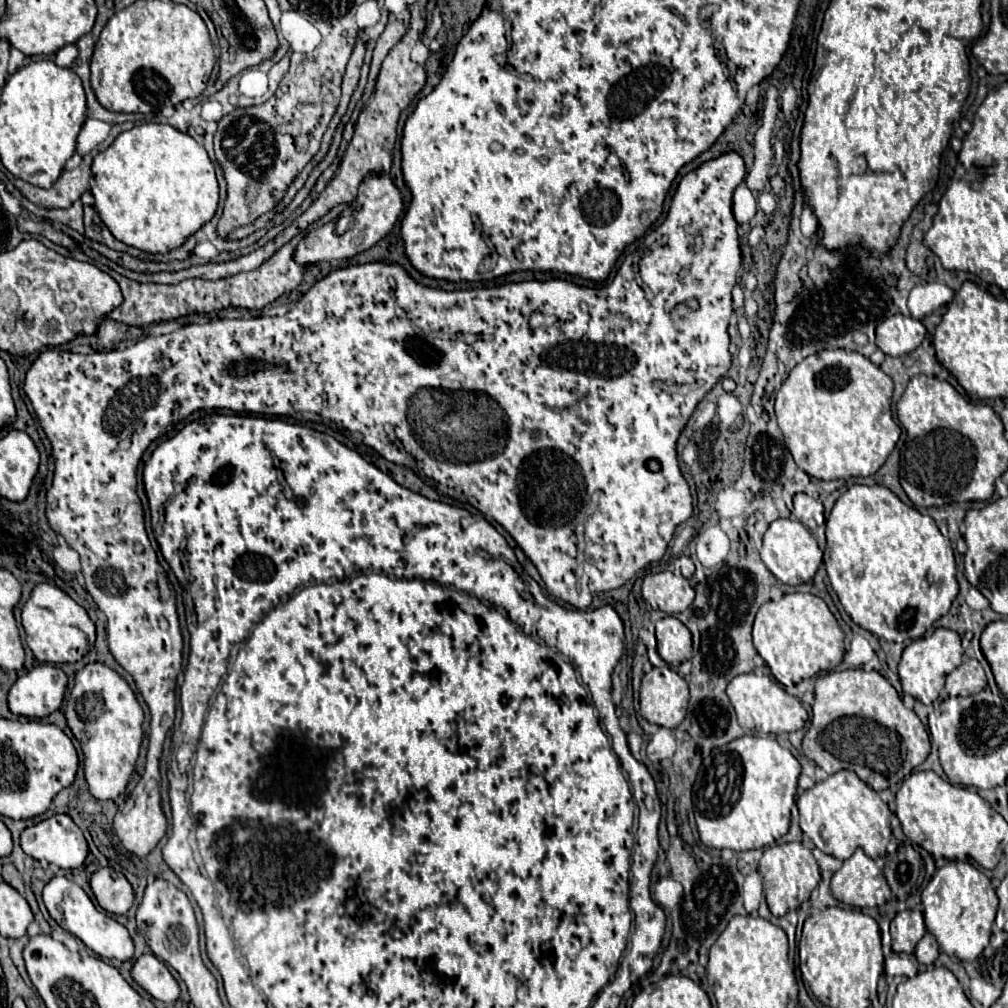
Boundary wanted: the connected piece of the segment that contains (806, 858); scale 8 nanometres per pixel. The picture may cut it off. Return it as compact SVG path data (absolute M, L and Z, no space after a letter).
M800 842L790 844L774 844L764 848L764 856L760 858L758 872L764 878L764 894L768 908L774 916L786 916L788 910L798 910L802 902L806 902L812 890L820 882L820 868L812 856L812 852Z

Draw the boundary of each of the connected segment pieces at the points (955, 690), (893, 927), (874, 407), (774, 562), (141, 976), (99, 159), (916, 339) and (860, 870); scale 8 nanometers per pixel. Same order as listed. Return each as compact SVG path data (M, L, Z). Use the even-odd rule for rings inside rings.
M966 658L954 672L946 676L948 696L970 696L986 686L986 674L976 658Z
M920 910L898 912L890 924L890 934L894 952L912 954L918 940L926 934L922 912Z
M830 348L812 354L804 358L798 366L794 366L782 388L776 392L776 418L784 434L784 442L794 456L798 468L804 470L808 476L820 480L852 476L866 478L876 474L876 470L886 462L888 454L894 450L900 438L900 426L894 422L890 410L892 388L892 378L860 352Z
M790 518L774 520L770 524L770 528L764 534L764 546L760 550L760 556L762 556L762 562L766 564L766 568L778 580L782 580L784 584L790 584L790 586L808 582L816 574L820 562L823 562L823 552L820 552L814 536L806 530L806 526L802 526L798 520L790 520Z
M144 954L134 962L132 978L156 1000L176 1002L180 998L180 986L176 978L154 954Z
M148 122L118 134L118 138L94 158L90 186L96 200L94 208L108 230L120 242L152 254L168 252L184 244L184 240L200 230L218 208L218 182L206 150L194 138L170 124Z
M894 314L876 326L876 346L886 356L904 356L920 346L926 334L921 321Z
M860 848L834 872L830 890L836 900L858 908L882 907L891 896L882 870Z

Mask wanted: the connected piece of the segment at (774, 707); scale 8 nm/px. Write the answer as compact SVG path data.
M748 672L748 674L740 674L736 678L730 680L726 694L736 710L738 716L738 724L744 730L750 732L764 732L764 734L778 734L778 732L794 732L798 728L804 726L804 722L808 720L808 712L804 710L802 702L788 694L778 682L770 680L766 674L758 674L758 672Z

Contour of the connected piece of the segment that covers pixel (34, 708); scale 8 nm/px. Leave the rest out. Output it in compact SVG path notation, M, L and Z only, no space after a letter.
M40 664L18 678L8 694L8 706L14 714L26 718L46 718L60 708L68 678L62 668Z

